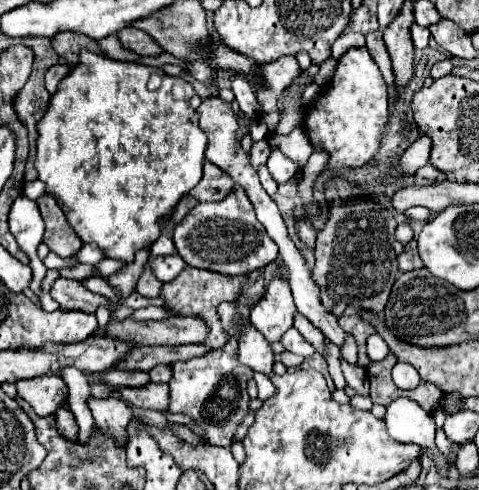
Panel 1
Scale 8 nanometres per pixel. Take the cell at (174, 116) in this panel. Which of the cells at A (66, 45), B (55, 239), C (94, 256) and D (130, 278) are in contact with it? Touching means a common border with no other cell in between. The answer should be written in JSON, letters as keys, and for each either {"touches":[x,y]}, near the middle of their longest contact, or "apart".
{"A":{"touches":[88,51]},"B":{"touches":[65,216]},"C":{"touches":[97,247]},"D":{"touches":[135,255]}}

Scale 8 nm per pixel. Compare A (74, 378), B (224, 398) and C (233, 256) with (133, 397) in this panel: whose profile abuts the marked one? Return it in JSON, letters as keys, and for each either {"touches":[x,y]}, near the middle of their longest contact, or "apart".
{"A":"apart","B":{"touches":[169,395]},"C":"apart"}

